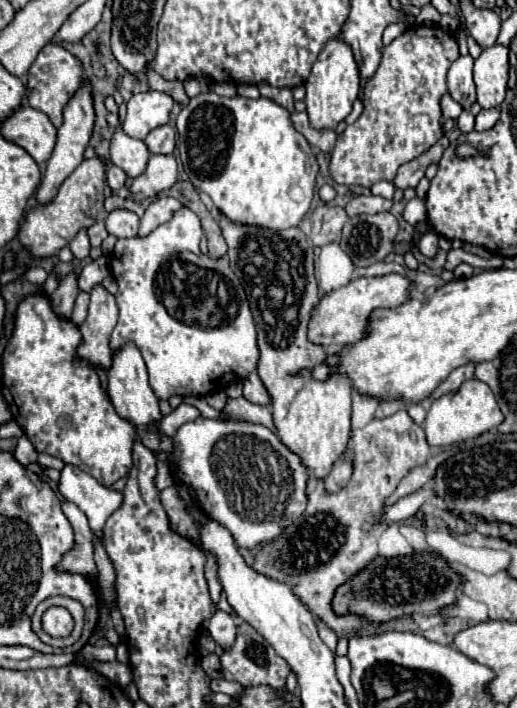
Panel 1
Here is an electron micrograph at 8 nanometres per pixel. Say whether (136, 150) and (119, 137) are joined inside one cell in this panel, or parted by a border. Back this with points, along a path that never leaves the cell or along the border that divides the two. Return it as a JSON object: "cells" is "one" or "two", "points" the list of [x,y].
{"cells":"one","points":[[127,146]]}

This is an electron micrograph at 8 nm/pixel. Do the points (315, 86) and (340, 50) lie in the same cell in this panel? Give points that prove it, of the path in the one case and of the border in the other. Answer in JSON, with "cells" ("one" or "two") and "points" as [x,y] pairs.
{"cells":"one","points":[[329,79],[332,63]]}

